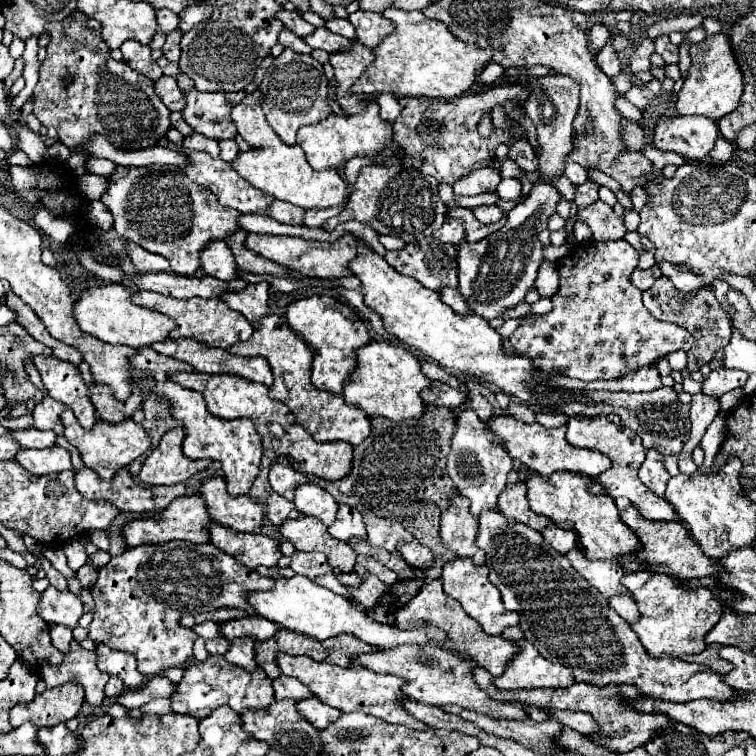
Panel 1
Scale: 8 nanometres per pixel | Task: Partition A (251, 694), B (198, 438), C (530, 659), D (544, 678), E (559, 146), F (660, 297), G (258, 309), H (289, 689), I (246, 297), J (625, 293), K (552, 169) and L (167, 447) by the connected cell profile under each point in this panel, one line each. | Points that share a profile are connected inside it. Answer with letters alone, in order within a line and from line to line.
A
B
C D
E K
F
G I
H
J
L

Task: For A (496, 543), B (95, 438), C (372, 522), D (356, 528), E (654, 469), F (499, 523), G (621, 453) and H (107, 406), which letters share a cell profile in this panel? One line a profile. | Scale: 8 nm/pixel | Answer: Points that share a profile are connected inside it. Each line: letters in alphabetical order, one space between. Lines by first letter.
A F
B
C
D
E
G
H

